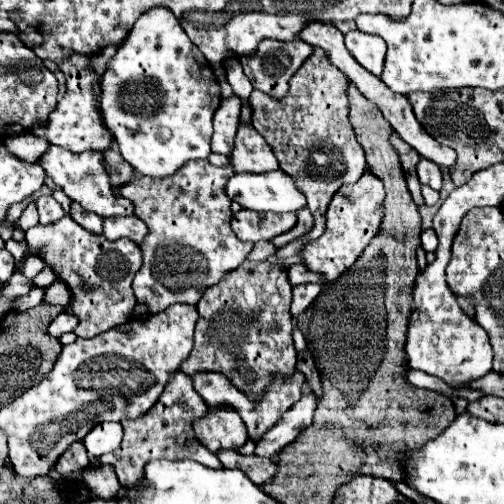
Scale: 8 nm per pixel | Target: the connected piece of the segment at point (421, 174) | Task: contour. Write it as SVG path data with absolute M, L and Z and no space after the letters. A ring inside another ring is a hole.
M420 158L418 162L418 178L422 184L428 184L430 188L434 190L440 190L442 188L442 174L440 174L440 168L436 164L432 164L432 160L426 160L426 158Z

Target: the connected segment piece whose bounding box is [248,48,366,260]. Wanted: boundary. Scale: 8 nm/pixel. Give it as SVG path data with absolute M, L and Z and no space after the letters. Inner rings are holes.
M316 48L310 60L306 60L290 78L288 96L276 100L260 90L254 90L248 98L252 106L254 128L272 146L280 168L296 180L296 186L308 198L308 208L316 218L314 228L308 234L276 250L278 260L286 260L288 256L298 254L308 242L324 234L324 212L334 192L342 184L356 182L366 170L364 152L348 120L348 86L350 84L346 76L330 64L330 60L324 56L324 50Z

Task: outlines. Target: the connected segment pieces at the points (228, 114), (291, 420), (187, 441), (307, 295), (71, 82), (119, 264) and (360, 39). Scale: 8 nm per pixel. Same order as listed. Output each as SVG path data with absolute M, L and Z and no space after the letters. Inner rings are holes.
M230 96L220 102L220 108L214 116L214 134L212 134L212 152L228 156L234 144L234 134L240 124L242 100L238 96Z
M304 392L304 396L288 412L284 412L276 428L268 430L268 436L256 442L256 454L270 458L272 454L278 454L284 446L288 446L292 440L296 440L296 436L312 424L316 406L318 396L314 392Z
M178 372L164 388L164 394L160 396L158 404L154 404L146 412L146 416L142 416L138 420L122 420L124 440L122 440L120 448L108 456L102 456L100 462L104 462L104 464L108 462L114 466L116 476L124 488L134 488L136 484L142 484L144 482L144 466L156 458L166 458L166 460L190 458L200 464L206 464L208 468L224 468L220 464L218 456L214 452L210 452L208 448L204 448L196 440L194 420L200 420L206 414L208 414L208 406L196 394L192 380L186 374Z
M300 284L300 286L294 286L292 294L294 294L294 298L292 298L290 312L292 312L292 316L298 316L320 294L320 284Z
M70 54L68 60L60 62L58 68L66 76L68 92L64 100L58 102L58 108L50 114L48 122L36 122L30 128L32 136L46 138L50 144L68 148L72 152L86 152L86 150L104 150L110 146L110 132L102 124L102 118L98 114L98 100L92 92L92 86L98 82L94 72L90 70L90 58L86 54Z
M64 216L56 224L38 224L34 228L28 228L26 242L32 248L44 248L40 258L44 258L46 264L54 266L60 280L70 286L74 298L68 310L80 318L78 326L74 328L76 336L94 338L100 332L120 326L132 317L137 300L130 284L132 276L142 264L142 252L138 244L132 244L132 240L110 242L104 236L96 236L80 228L80 224L76 224L70 216ZM100 294L108 298L108 302L102 302L108 308L100 308Z
M354 30L346 34L346 48L360 66L364 66L374 76L380 76L386 56L386 44L382 38Z

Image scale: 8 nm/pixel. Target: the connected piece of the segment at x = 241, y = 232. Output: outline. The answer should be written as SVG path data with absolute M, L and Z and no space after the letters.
M240 210L230 221L232 232L242 242L272 240L278 234L288 232L296 224L296 214L274 214L274 212L254 212Z

